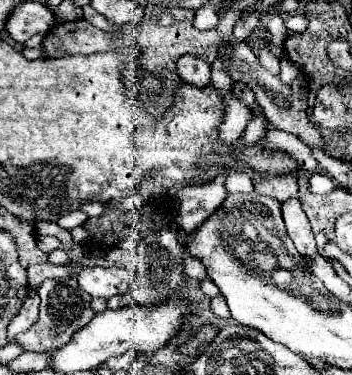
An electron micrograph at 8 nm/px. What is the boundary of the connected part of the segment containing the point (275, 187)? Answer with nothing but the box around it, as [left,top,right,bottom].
[253,175,297,201]

